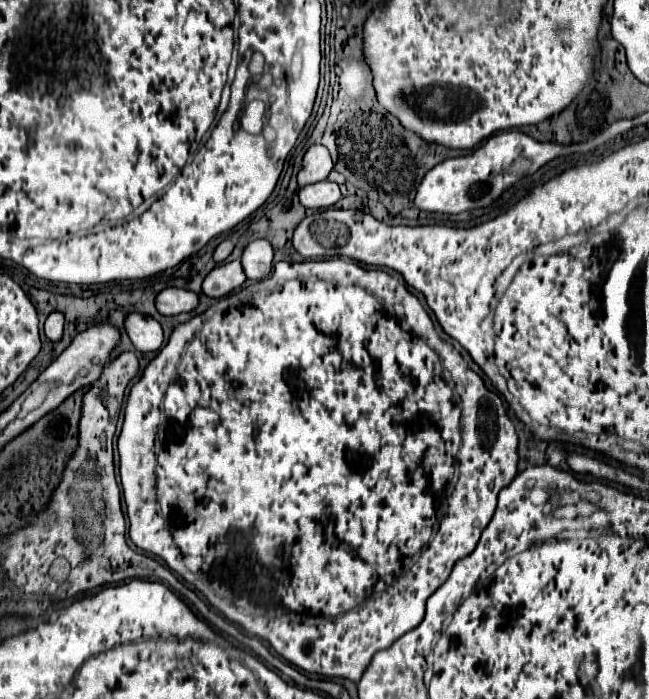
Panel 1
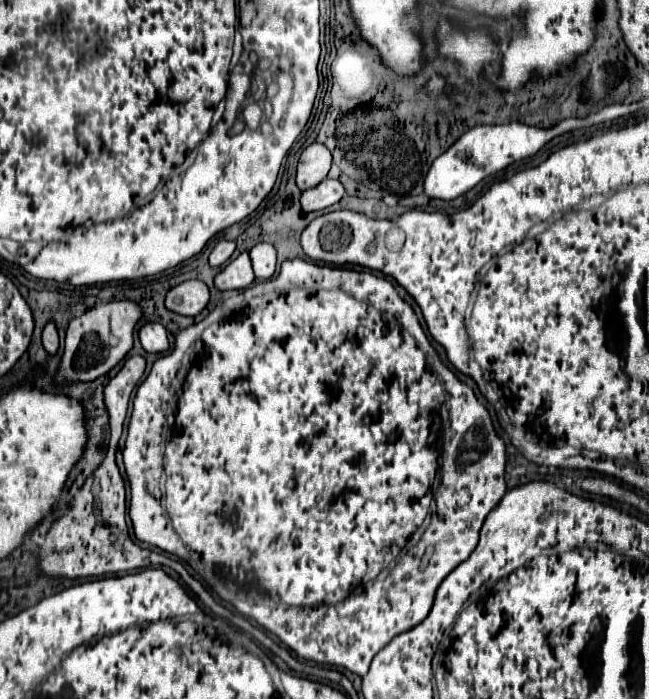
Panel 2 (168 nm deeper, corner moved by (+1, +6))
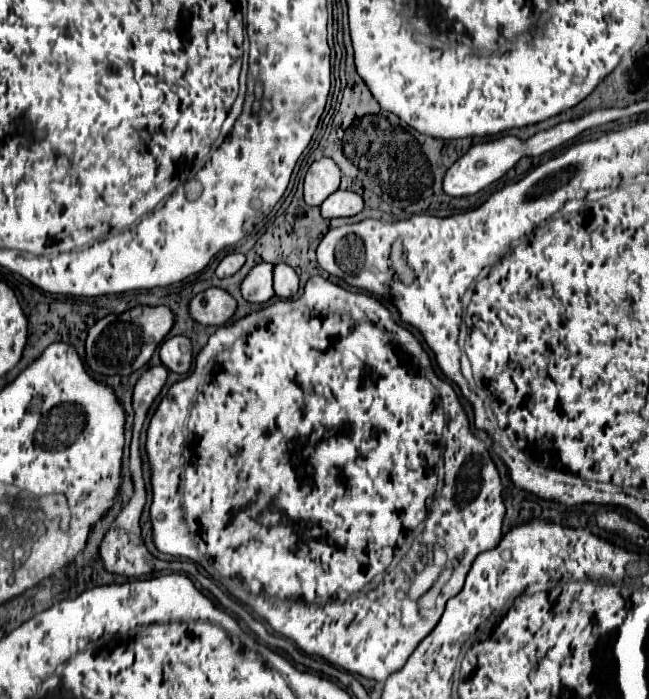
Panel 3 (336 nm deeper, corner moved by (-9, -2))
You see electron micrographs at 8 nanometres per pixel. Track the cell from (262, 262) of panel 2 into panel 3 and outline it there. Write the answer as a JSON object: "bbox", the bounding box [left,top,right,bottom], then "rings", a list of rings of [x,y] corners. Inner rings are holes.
{"bbox":[274,264,298,300],"rings":[[[276,264],[274,268],[274,290],[276,290],[276,296],[282,298],[282,300],[290,300],[298,294],[298,274],[286,266],[286,264]]]}

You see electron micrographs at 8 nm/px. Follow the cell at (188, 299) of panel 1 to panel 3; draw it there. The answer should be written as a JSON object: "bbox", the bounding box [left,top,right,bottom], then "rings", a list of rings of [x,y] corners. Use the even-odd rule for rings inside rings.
{"bbox":[190,288,236,326],"rings":[[[208,288],[190,302],[190,316],[204,326],[222,326],[236,312],[236,300],[222,288]]]}

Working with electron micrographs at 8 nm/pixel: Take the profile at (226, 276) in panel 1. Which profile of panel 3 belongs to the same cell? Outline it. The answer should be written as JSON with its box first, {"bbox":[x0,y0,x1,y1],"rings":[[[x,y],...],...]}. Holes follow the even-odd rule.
{"bbox":[242,264,274,304],"rings":[[[258,264],[250,270],[250,274],[242,282],[242,296],[252,304],[264,304],[274,296],[272,288],[272,272],[274,264]]]}

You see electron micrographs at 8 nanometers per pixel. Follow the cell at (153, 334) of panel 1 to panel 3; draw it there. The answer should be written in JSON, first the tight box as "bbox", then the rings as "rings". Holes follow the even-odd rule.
{"bbox":[160,336,192,374],"rings":[[[174,336],[168,338],[162,346],[160,346],[160,358],[164,362],[164,366],[176,374],[186,374],[192,366],[192,342],[186,336]]]}

